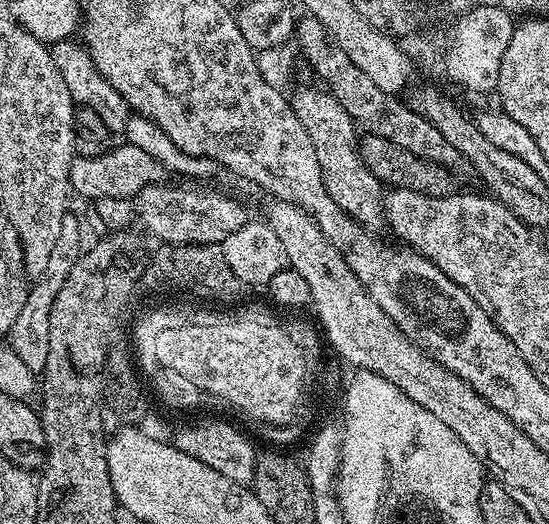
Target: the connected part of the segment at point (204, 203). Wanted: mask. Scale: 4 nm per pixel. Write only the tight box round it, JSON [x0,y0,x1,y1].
[135,183,249,245]

